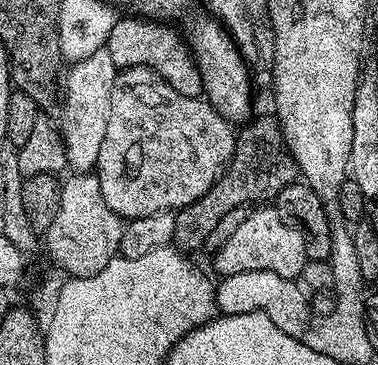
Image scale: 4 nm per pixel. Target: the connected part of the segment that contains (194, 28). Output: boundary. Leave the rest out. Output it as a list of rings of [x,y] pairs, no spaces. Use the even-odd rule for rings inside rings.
[[[196,21],[186,29],[186,40],[193,57],[196,58],[196,66],[204,84],[203,96],[214,108],[217,109],[229,122],[244,123],[249,120],[252,109],[252,85],[248,82],[249,66],[239,49],[236,48],[231,37],[222,28],[221,22]]]

